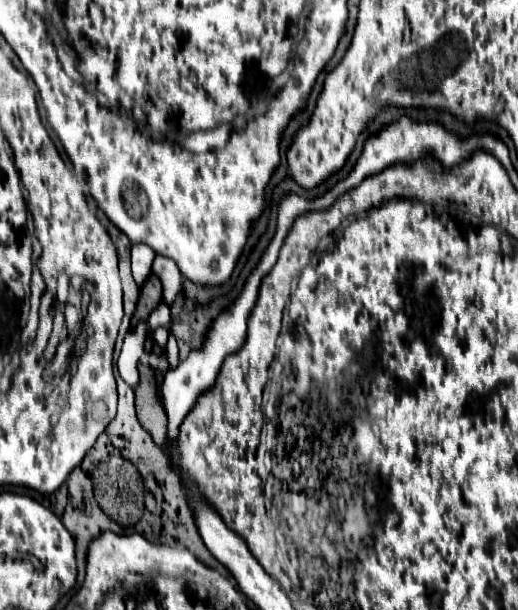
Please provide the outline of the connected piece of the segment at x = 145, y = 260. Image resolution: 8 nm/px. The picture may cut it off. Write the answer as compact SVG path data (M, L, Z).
M133 244L133 248L131 248L131 266L133 266L133 278L139 286L151 274L153 258L155 258L155 252L147 244Z

